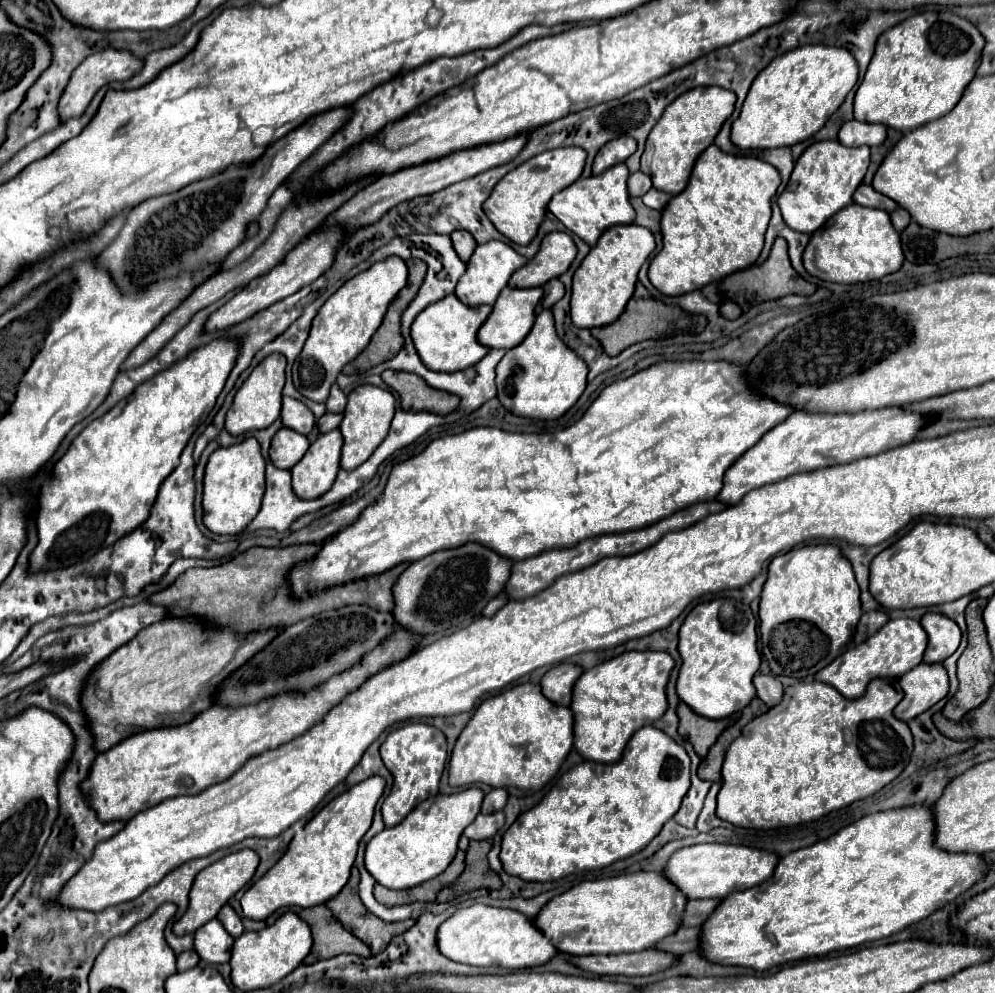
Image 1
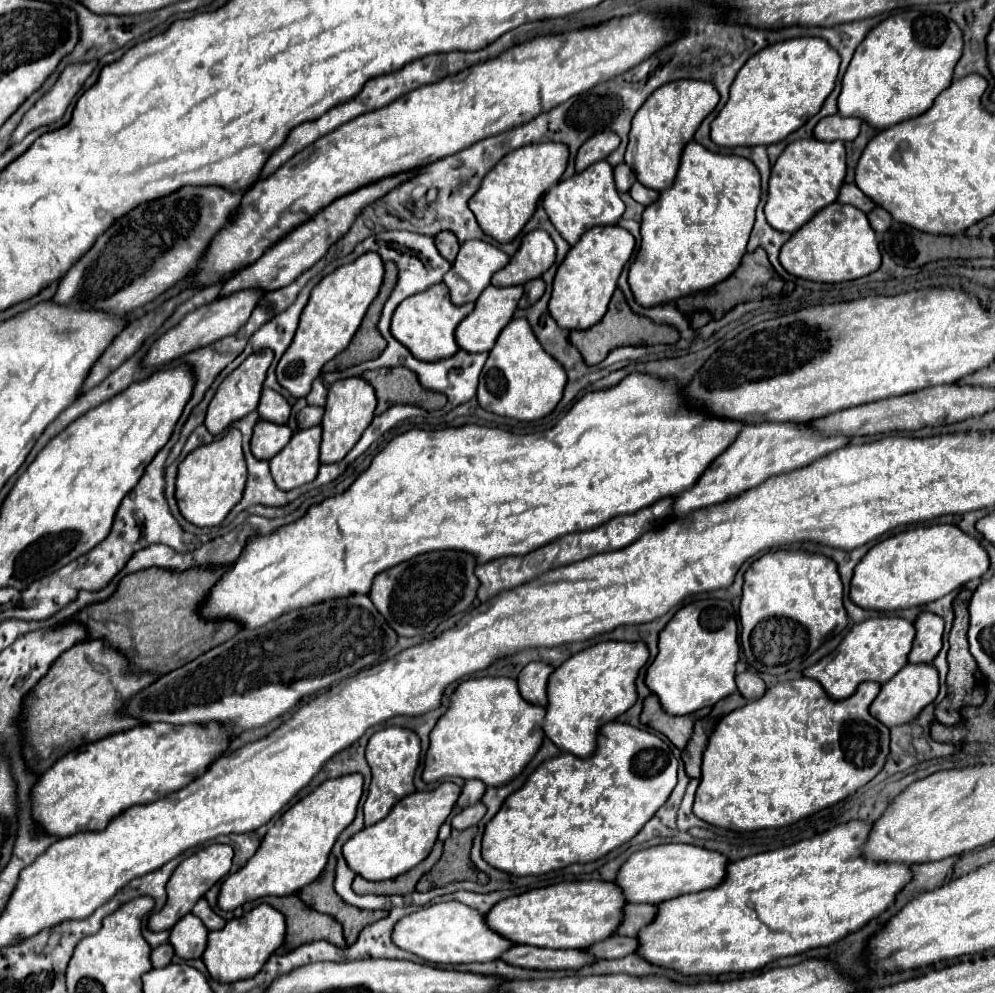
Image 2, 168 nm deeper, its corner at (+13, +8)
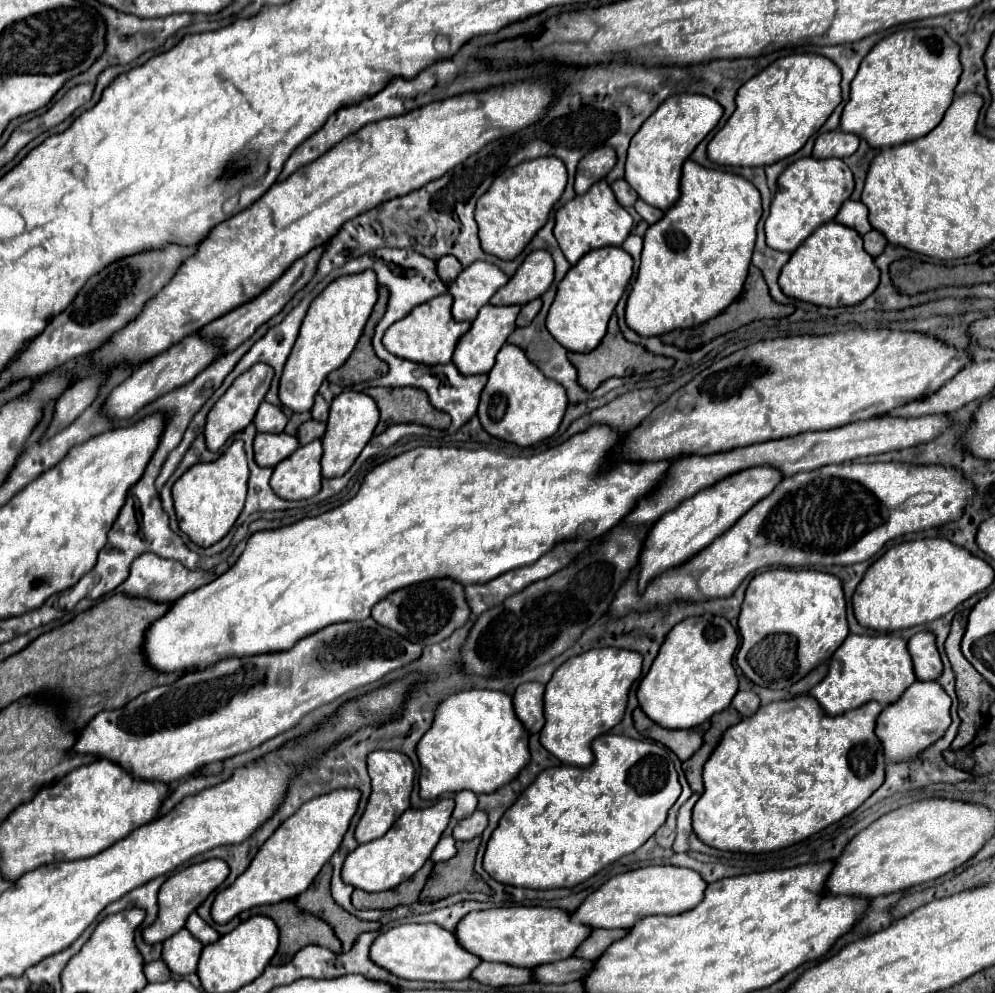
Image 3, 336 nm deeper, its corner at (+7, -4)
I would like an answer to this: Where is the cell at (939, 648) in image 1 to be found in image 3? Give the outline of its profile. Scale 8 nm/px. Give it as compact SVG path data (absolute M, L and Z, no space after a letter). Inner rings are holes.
M920 631L908 641L908 651L914 661L914 673L918 681L934 681L942 675L942 659L936 647L936 635Z

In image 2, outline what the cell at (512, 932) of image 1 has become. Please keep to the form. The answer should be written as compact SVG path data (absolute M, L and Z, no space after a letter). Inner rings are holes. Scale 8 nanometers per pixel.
M446 901L424 907L416 913L402 917L392 929L392 941L396 947L418 955L430 963L456 965L456 963L472 963L472 961L494 961L502 951L512 947L512 943L498 933L490 933L486 927L486 919L482 913L458 903Z

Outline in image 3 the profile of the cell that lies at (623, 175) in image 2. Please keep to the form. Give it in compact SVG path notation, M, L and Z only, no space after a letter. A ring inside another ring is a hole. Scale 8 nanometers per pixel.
M624 179L614 181L614 183L612 183L612 191L614 191L614 195L616 195L616 199L618 199L618 203L620 203L622 207L630 207L630 205L634 205L636 199L638 199L636 191L632 191L632 187L630 187Z

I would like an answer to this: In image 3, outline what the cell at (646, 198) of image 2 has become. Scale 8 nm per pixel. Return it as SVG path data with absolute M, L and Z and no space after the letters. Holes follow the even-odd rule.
M638 199L638 201L634 203L634 209L636 209L636 211L638 211L638 215L640 215L644 221L648 221L650 225L652 225L652 223L656 223L656 221L664 215L660 209L656 209L656 207L652 207L652 205L644 203L642 199Z

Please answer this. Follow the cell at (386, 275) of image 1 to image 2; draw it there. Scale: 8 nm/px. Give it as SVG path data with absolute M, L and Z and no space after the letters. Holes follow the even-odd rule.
M364 253L356 261L342 265L330 275L326 275L312 289L310 301L302 311L298 331L276 367L278 383L292 397L306 397L310 393L312 381L320 375L322 367L348 347L348 343L352 341L354 333L362 323L368 305L374 301L374 297L380 291L382 277L384 277L384 263L380 255Z

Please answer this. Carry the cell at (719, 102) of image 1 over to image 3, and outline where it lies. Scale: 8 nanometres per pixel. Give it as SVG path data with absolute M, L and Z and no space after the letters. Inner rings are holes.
M680 93L668 97L632 137L626 159L626 181L642 201L662 211L670 209L680 195L680 175L684 161L692 155L696 145L718 125L722 105L706 95Z

